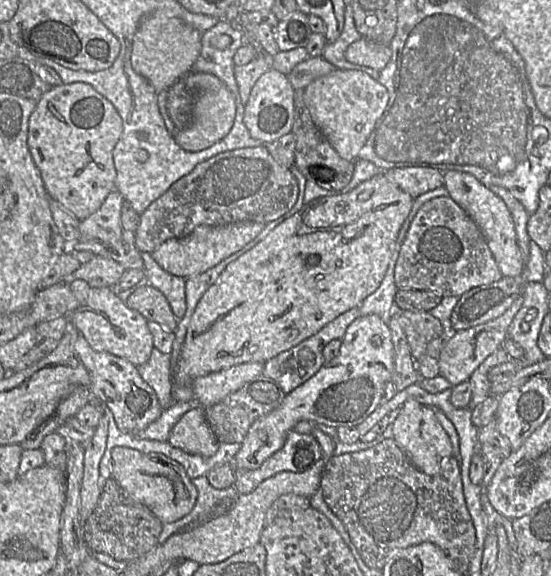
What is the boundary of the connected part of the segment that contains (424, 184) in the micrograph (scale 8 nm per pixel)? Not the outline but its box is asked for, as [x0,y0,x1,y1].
[383,166,444,198]

